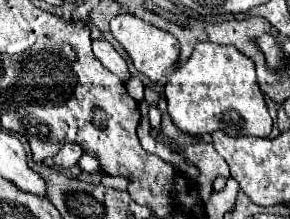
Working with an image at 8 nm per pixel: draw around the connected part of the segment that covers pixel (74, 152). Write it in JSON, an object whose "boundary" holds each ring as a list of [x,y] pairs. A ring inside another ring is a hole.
{"boundary":[[[65,144],[53,160],[61,168],[71,168],[71,166],[77,164],[77,160],[81,158],[81,154],[83,154],[81,146],[77,146],[77,144]]]}

